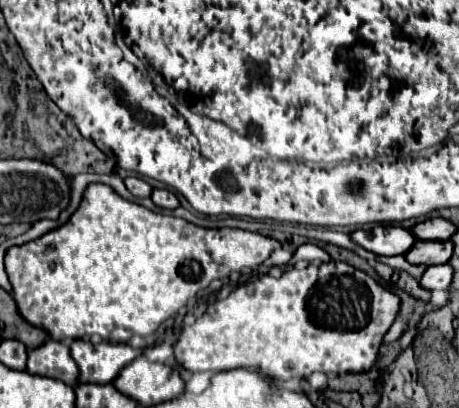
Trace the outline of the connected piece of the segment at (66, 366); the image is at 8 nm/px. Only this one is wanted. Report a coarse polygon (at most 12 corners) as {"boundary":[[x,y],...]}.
{"boundary":[[45,339],[27,371],[77,385],[69,345]]}

